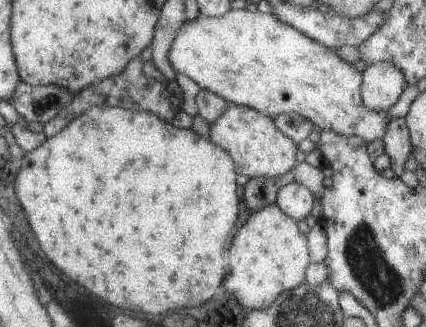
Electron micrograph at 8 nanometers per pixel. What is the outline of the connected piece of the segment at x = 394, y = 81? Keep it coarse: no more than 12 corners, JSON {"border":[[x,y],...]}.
{"border":[[391,62],[362,72],[362,101],[387,111],[406,86]]}

